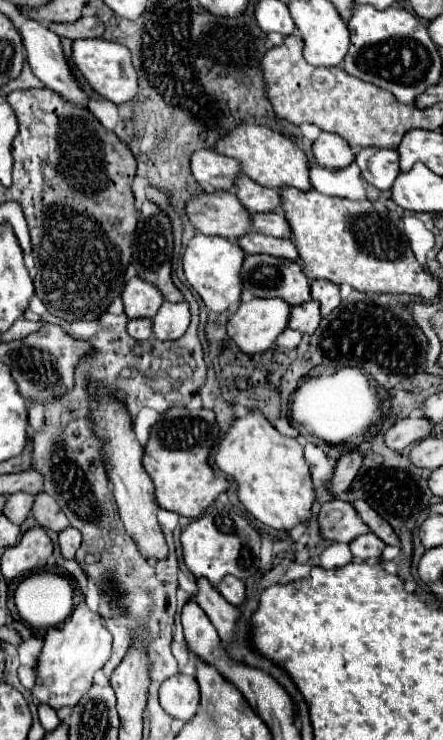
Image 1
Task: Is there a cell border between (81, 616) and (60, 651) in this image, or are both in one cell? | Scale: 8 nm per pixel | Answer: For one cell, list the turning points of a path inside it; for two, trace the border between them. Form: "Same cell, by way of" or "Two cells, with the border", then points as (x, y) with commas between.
Same cell, by way of (75, 637)

